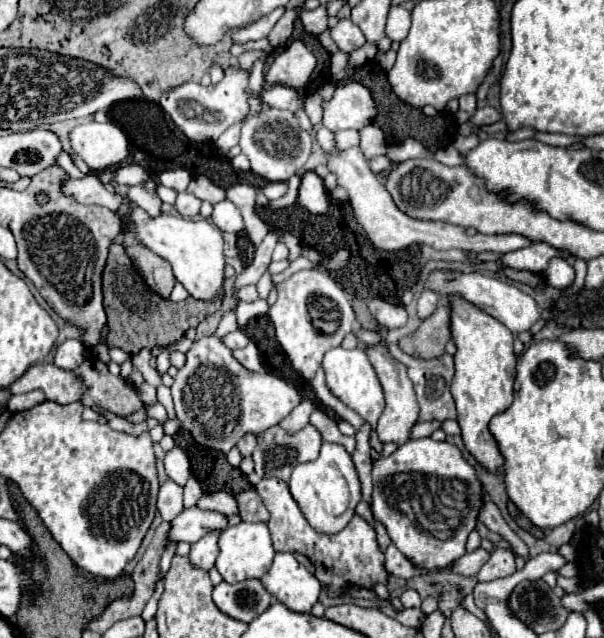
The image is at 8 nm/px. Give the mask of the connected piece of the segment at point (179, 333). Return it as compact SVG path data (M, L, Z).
M120 244L110 246L108 262L102 272L102 294L104 294L104 310L108 316L108 322L106 322L108 346L120 348L132 356L138 354L142 348L154 350L154 348L178 342L188 328L196 328L206 316L214 314L222 306L220 296L216 296L214 300L196 300L188 296L180 304L154 296L154 292L150 292L150 288L142 284L142 278L138 276L138 272L134 272L130 258L126 256Z

